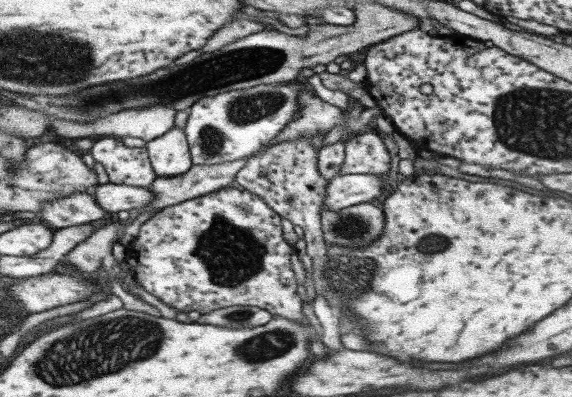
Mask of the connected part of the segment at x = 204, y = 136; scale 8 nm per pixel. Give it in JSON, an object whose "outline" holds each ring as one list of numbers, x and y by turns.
{"outline":[[297,81,256,85,214,97,204,97,190,106,185,137,194,165,214,165,252,157,300,114,298,92,304,85]]}

